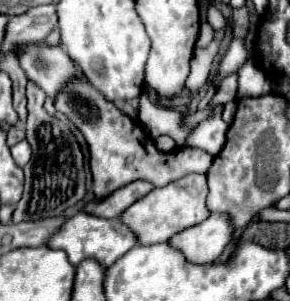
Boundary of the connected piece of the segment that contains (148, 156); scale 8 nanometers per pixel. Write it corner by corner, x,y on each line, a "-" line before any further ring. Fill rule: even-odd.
78,78
58,94
54,100
58,112
62,112
86,138
90,150
90,172
92,172
92,190
98,198
108,196
110,192
134,182
134,180
148,180
154,186
166,186
186,174
206,174
212,166
214,156
200,150
200,148
176,148
170,154
158,152
154,142
150,142
148,134
140,124
118,110
114,102
102,98
94,86
88,84
86,78

